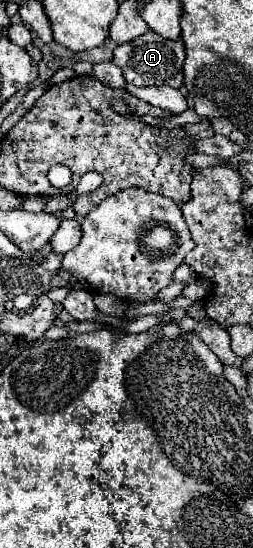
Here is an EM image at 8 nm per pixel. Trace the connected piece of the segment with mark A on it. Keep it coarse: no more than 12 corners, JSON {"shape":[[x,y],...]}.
{"shape":[[148,31],[114,49],[136,87],[182,87],[184,43]]}

